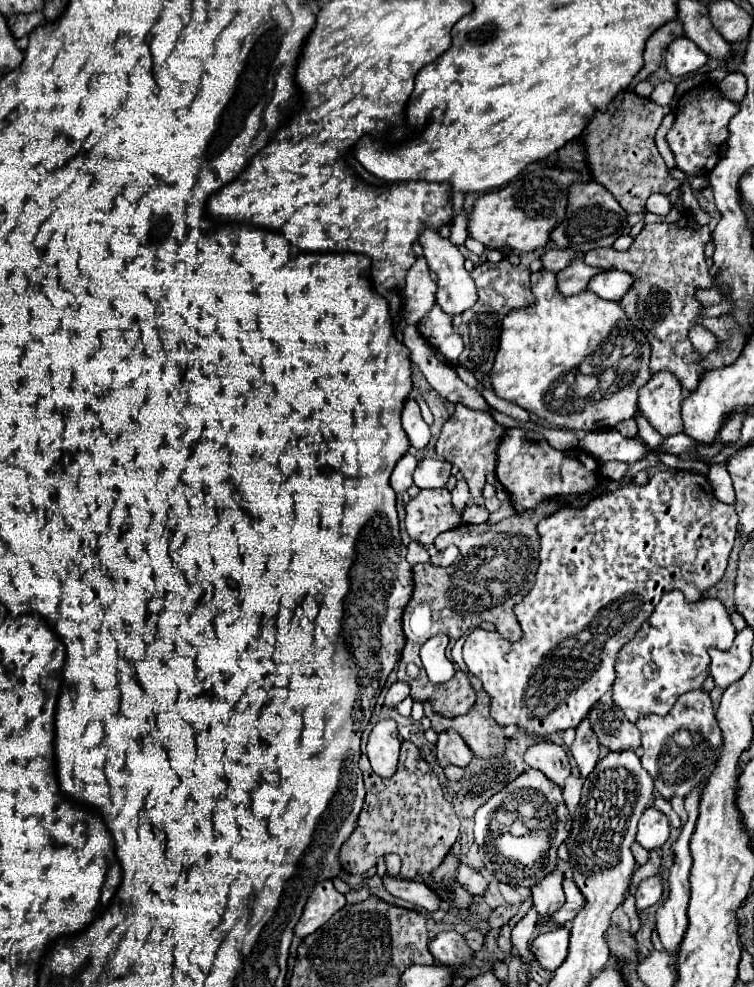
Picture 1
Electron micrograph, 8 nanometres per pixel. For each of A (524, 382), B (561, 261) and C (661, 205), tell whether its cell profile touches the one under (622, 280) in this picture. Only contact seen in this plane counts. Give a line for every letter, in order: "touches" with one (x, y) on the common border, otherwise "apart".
A: touches (601, 297)
B: apart
C: apart

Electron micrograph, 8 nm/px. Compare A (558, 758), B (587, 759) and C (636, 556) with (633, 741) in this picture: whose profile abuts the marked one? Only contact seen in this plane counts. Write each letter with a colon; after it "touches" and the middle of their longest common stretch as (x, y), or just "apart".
A: apart
B: touches (593, 732)
C: touches (596, 702)

